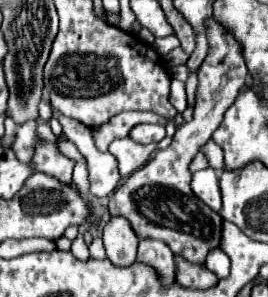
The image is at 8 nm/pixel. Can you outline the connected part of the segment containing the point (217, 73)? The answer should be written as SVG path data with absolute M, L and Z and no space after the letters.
M208 19L208 41L210 53L198 71L194 119L178 127L170 147L158 151L154 159L134 171L110 197L110 215L126 217L138 237L156 237L164 241L172 249L172 253L182 255L192 263L204 263L208 251L220 245L222 217L216 211L208 209L208 205L204 205L192 193L192 173L188 173L188 163L212 137L226 109L234 103L240 89L250 81L240 45L214 19Z

